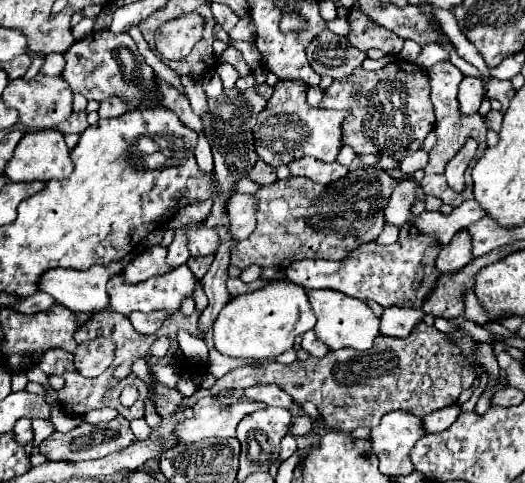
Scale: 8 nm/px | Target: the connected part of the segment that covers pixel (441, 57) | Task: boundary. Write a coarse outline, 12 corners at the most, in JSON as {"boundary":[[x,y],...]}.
{"boundary":[[438,44],[422,48],[416,64],[428,70],[449,54]]}

